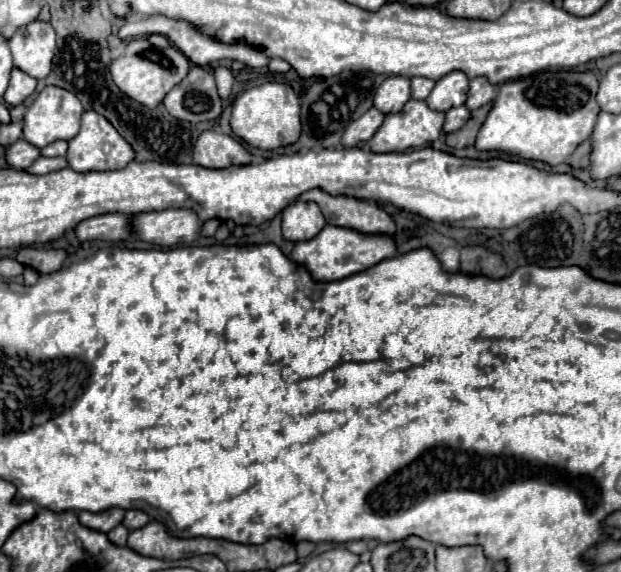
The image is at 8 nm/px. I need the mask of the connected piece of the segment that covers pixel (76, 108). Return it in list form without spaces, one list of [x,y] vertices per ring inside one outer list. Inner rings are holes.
[[[46,87],[40,91],[32,107],[24,115],[24,139],[36,147],[46,147],[58,139],[72,139],[80,131],[80,117],[84,113],[84,107],[80,99],[60,87]]]

